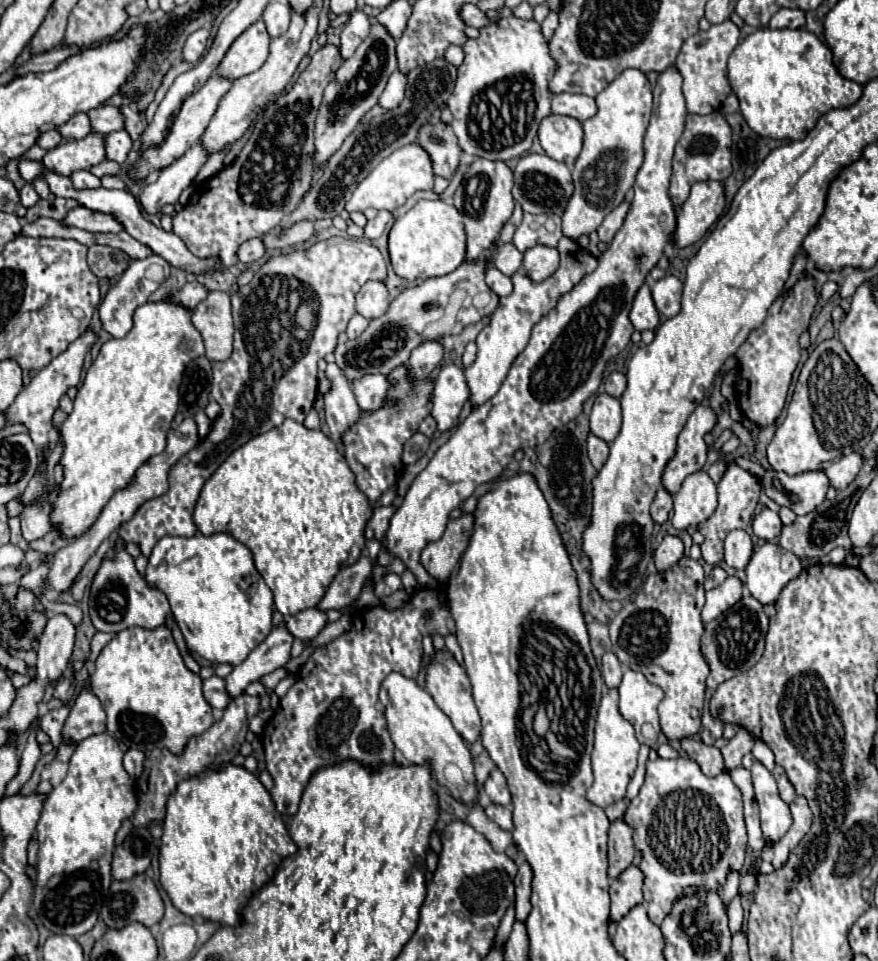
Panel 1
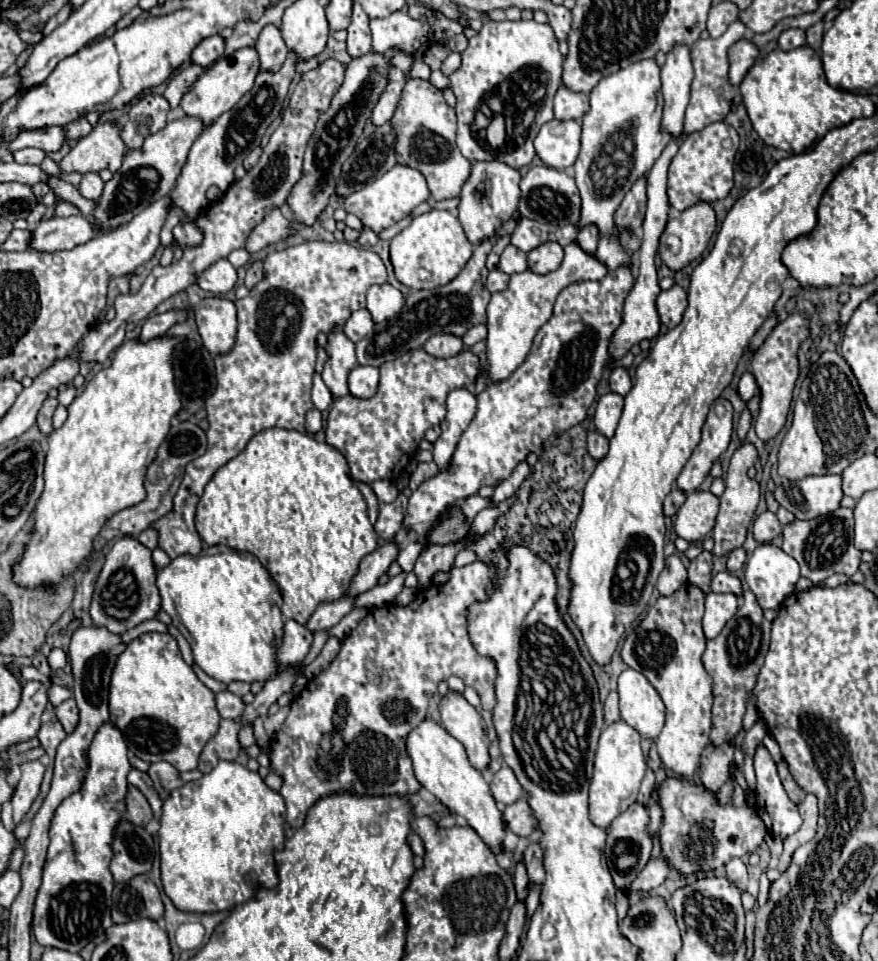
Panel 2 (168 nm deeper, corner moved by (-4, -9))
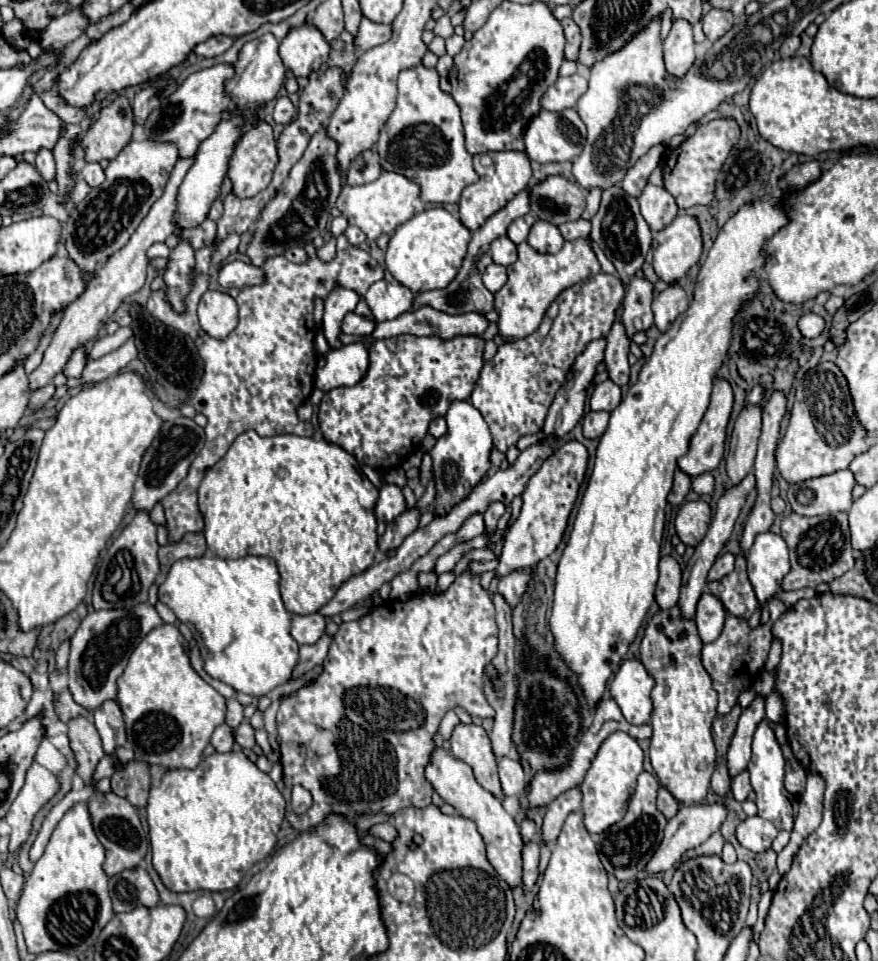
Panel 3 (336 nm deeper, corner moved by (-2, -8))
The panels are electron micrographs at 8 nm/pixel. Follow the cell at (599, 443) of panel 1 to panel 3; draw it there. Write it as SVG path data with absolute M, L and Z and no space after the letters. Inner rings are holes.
M604 410L602 412L588 412L582 422L584 436L586 438L600 438L604 434L604 430L608 428L608 418L610 418L610 414Z

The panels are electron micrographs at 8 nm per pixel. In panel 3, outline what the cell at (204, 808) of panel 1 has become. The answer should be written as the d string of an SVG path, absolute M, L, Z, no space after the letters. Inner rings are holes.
M214 752L194 770L166 770L160 784L150 786L146 804L154 870L172 892L236 888L244 880L240 868L252 868L274 850L284 806L276 784L244 752Z

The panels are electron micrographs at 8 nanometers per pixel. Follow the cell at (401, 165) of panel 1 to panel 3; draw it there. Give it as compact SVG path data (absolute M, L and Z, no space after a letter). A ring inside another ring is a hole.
M382 172L380 178L370 184L344 186L336 200L336 208L348 220L348 224L358 226L366 234L368 240L376 240L382 234L392 234L398 224L414 216L412 204L418 198L418 194L420 194L420 188L416 182L396 172Z

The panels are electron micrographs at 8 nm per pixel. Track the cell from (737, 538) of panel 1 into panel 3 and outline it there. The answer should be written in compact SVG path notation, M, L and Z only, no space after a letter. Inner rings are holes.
M722 554L722 556L716 558L716 562L714 562L714 566L712 566L710 574L708 574L708 582L724 578L732 570L734 570L734 556L732 554Z

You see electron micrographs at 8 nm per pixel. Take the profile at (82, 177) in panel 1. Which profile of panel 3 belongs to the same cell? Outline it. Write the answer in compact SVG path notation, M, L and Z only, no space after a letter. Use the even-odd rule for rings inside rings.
M88 162L82 168L82 176L92 188L96 188L96 186L100 186L104 182L104 170L102 170L102 166L98 162Z

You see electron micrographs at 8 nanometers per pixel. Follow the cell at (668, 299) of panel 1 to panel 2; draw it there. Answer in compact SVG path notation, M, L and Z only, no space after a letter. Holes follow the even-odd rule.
M672 285L668 291L662 291L656 299L656 309L660 315L660 321L670 329L676 327L682 321L682 315L688 307L686 291L680 285Z

